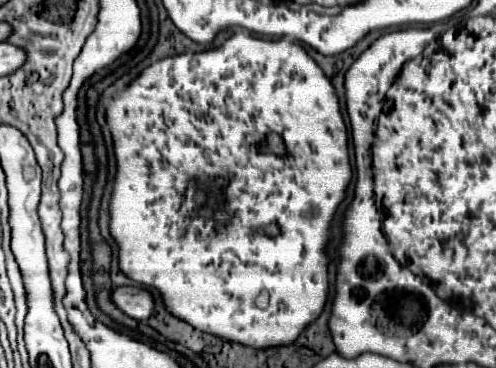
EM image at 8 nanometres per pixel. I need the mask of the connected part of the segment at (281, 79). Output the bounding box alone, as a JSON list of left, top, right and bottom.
[107,33,351,349]

